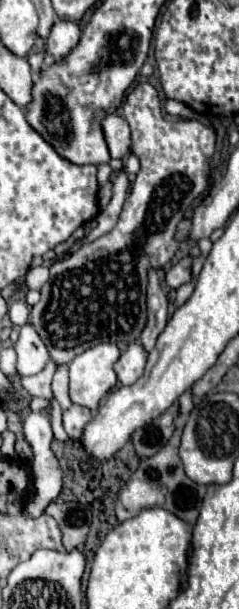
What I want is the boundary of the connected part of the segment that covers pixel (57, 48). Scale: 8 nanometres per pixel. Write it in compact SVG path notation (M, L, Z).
M60 20L52 26L52 32L46 40L46 50L56 58L56 60L62 60L62 56L68 56L78 40L80 40L80 28L78 24L74 22L68 22L68 20Z

